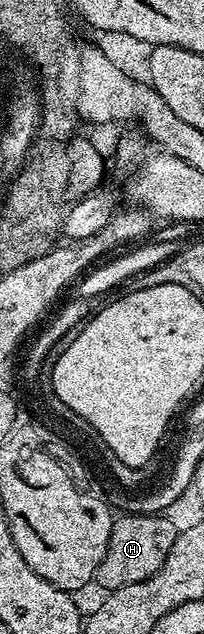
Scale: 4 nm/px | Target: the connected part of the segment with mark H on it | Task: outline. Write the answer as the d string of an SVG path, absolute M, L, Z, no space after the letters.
M164 514L116 515L111 522L109 546L105 558L101 558L101 566L97 566L94 583L107 592L115 592L121 586L133 586L133 582L153 578L153 574L165 566L165 558L169 558L169 550L173 550L173 542L179 533Z

